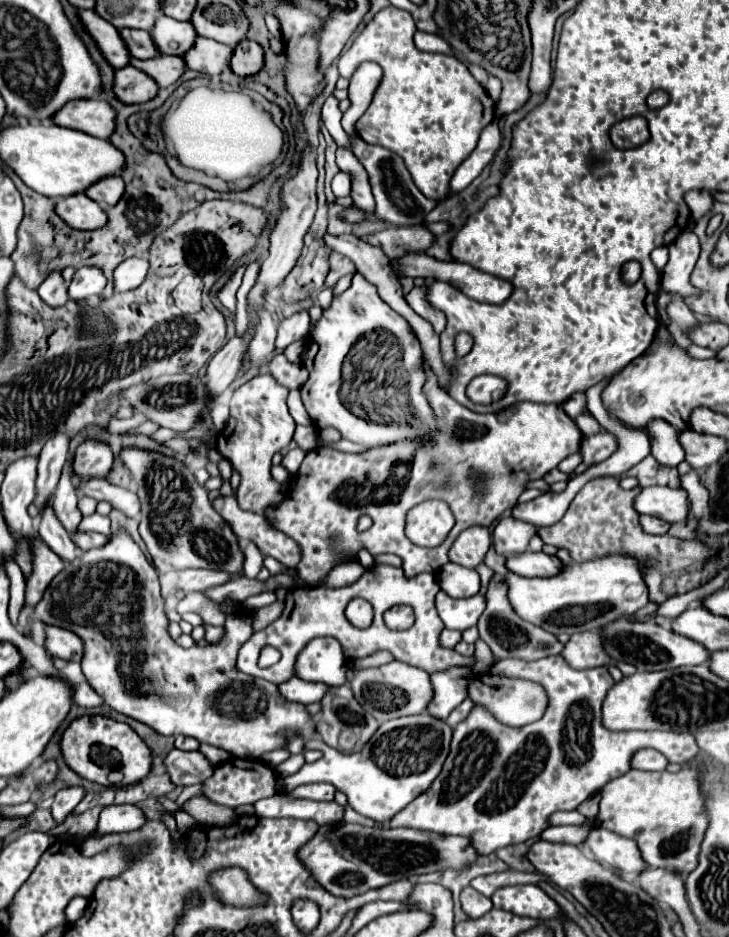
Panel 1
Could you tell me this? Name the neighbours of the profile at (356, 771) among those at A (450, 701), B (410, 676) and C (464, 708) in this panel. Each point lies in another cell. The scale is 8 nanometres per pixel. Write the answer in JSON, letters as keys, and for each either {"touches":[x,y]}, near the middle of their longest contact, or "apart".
{"A":{"touches":[435,716]},"B":{"touches":[402,716]},"C":{"touches":[448,724]}}

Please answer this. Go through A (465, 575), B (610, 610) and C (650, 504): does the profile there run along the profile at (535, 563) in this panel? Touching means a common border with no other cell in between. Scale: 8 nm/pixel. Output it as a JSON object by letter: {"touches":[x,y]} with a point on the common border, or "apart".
{"A":"apart","B":{"touches":[536,576]},"C":"apart"}

